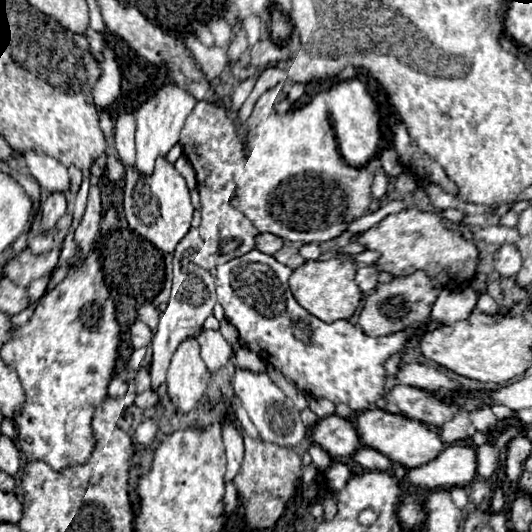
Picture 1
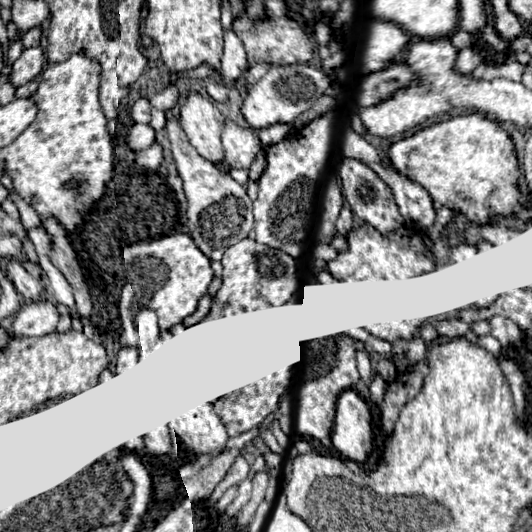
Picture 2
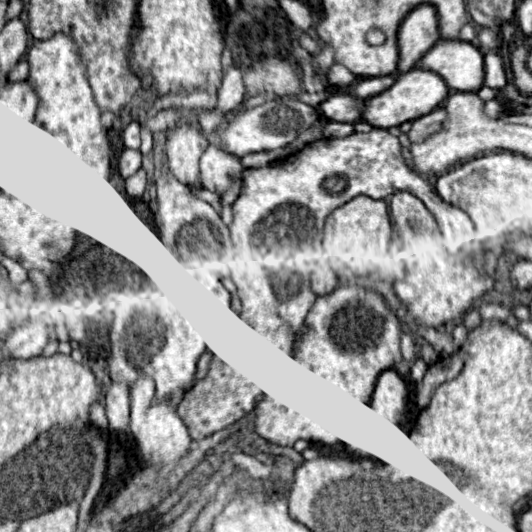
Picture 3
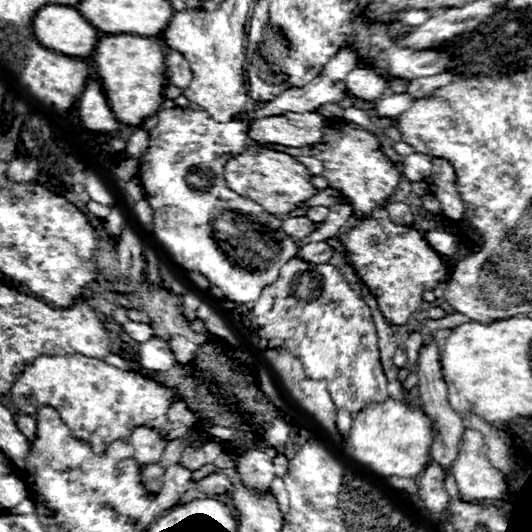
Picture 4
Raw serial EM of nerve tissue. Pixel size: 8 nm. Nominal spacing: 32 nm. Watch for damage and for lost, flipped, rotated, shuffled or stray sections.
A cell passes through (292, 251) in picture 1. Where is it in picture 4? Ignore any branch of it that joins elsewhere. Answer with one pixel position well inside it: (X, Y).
(299, 226)

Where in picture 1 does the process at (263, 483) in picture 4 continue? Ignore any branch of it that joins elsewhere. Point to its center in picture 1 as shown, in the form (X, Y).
(51, 173)

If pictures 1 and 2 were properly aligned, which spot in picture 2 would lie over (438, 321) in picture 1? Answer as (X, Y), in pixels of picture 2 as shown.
(402, 184)

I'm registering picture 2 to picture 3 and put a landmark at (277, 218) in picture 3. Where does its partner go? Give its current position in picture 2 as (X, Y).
(291, 195)

